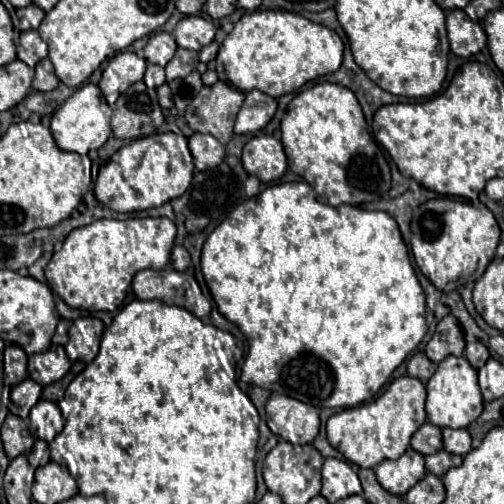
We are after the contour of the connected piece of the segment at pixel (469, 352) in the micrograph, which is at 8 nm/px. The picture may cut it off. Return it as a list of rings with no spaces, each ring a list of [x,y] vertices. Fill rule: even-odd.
[[[481,342],[467,344],[467,348],[465,348],[465,358],[469,360],[469,364],[471,364],[473,368],[479,370],[479,368],[485,366],[485,362],[489,360],[489,348],[483,346]]]

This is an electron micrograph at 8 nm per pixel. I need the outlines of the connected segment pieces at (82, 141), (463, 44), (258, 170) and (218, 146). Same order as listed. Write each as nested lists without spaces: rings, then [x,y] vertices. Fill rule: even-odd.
[[[85,84],[73,92],[71,98],[65,100],[65,104],[53,114],[51,118],[51,132],[61,150],[67,152],[77,152],[77,154],[87,154],[89,150],[99,150],[107,138],[111,136],[109,128],[111,120],[111,108],[105,102],[101,90],[97,84]]]
[[[451,10],[447,14],[447,34],[451,52],[461,58],[477,54],[487,44],[483,28],[477,22],[473,22],[463,10]]]
[[[269,134],[251,138],[243,146],[243,166],[251,176],[257,176],[261,182],[279,180],[287,168],[283,144]]]
[[[193,134],[189,138],[189,150],[197,170],[213,170],[225,158],[225,146],[211,134]]]

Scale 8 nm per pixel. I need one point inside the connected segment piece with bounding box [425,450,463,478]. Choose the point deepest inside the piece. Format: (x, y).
(438, 464)

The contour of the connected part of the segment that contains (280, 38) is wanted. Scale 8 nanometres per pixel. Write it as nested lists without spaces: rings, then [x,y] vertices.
[[[257,10],[243,14],[227,34],[217,54],[217,74],[219,80],[229,82],[245,94],[249,90],[261,90],[279,98],[297,92],[319,76],[335,72],[341,66],[343,51],[339,34],[321,24],[285,10]]]

